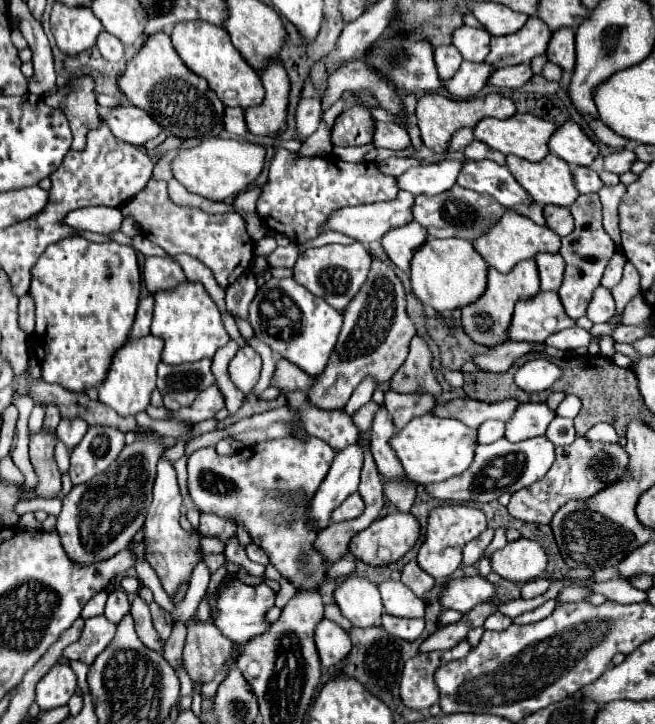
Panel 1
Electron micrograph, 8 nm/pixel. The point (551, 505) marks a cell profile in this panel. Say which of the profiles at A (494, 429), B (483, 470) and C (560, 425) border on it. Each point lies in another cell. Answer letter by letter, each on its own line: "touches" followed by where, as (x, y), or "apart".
A: apart
B: touches (540, 478)
C: touches (566, 444)

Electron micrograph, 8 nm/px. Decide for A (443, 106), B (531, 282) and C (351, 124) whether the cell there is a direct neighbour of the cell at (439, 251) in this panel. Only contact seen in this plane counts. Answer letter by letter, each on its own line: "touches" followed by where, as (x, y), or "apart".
A: apart
B: touches (483, 293)
C: apart

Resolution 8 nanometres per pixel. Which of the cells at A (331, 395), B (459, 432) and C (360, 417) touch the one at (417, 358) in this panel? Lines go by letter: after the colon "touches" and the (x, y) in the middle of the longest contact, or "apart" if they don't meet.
A: touches (406, 358)
B: apart
C: apart

